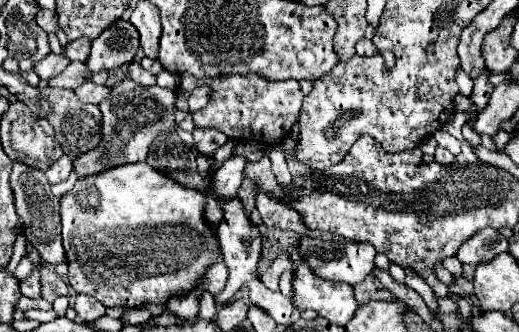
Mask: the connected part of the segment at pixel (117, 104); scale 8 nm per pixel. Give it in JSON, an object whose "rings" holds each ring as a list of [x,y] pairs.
{"rings":[[[124,79],[112,87],[110,95],[100,101],[102,111],[102,139],[96,149],[74,159],[74,173],[78,179],[96,175],[100,171],[120,167],[126,163],[146,161],[148,147],[160,131],[174,131],[176,93],[162,87],[142,87],[132,79]]]}

